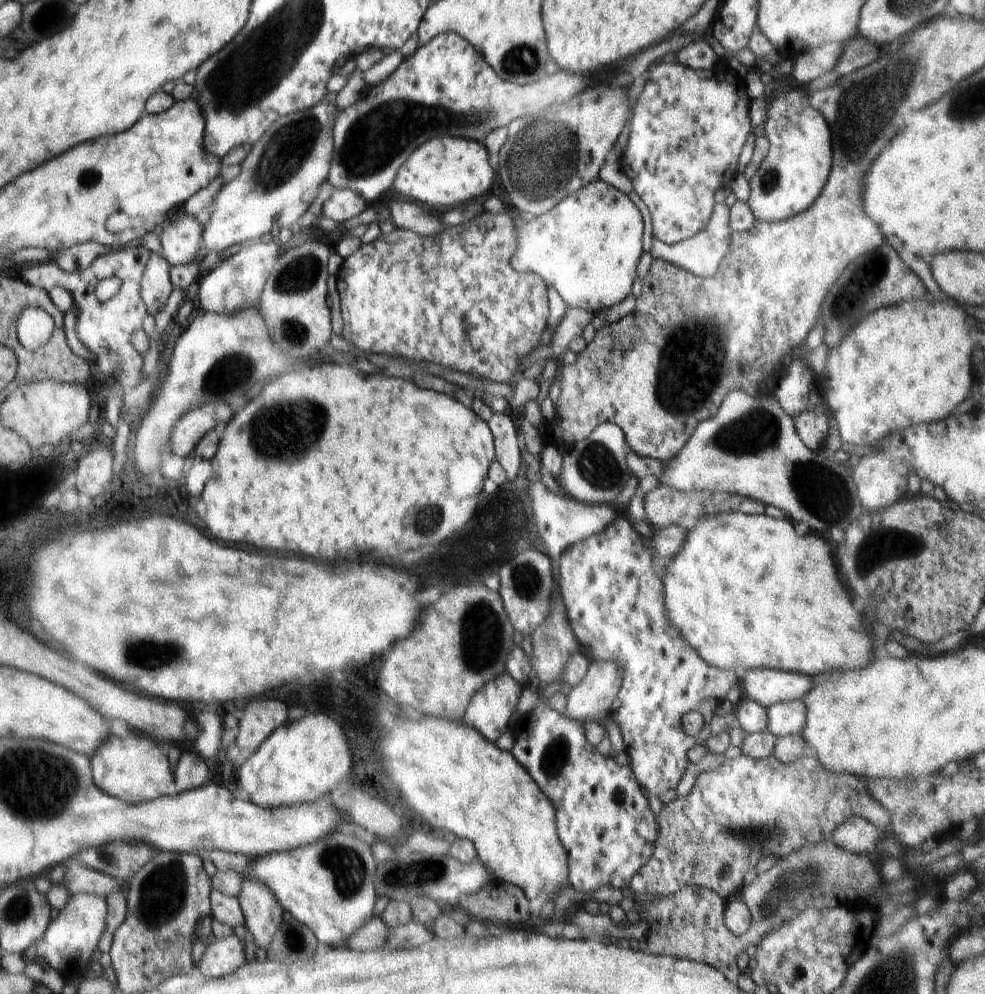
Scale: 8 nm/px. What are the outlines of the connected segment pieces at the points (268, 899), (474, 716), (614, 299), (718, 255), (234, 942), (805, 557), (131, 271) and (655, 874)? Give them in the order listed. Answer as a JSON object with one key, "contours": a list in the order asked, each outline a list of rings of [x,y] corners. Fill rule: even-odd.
{"contours":[[[[241,876],[242,890],[239,903],[244,915],[244,924],[260,949],[266,950],[280,928],[286,913],[266,884]]],[[[507,672],[500,674],[496,680],[486,682],[470,698],[461,723],[478,730],[486,742],[496,745],[496,740],[509,730],[508,721],[517,710],[524,688]]],[[[598,178],[576,192],[565,196],[546,214],[532,216],[520,213],[513,218],[518,248],[512,254],[510,266],[518,272],[534,272],[547,286],[552,286],[566,306],[588,312],[604,310],[620,304],[631,293],[638,261],[644,252],[644,222],[640,211],[627,194]]],[[[715,203],[710,220],[706,224],[706,228],[683,240],[674,244],[664,243],[658,238],[652,238],[652,248],[650,250],[654,259],[665,260],[666,262],[675,264],[689,273],[695,274],[696,277],[714,278],[720,262],[726,256],[726,252],[730,250],[730,209],[725,203]]],[[[235,934],[208,944],[197,969],[206,978],[224,978],[246,964],[244,946]]],[[[738,511],[729,513],[714,513],[706,515],[692,530],[688,529],[682,550],[670,558],[670,564],[661,569],[661,580],[664,584],[664,602],[666,602],[666,616],[668,620],[680,630],[680,636],[688,642],[688,646],[710,666],[732,672],[743,672],[755,668],[771,668],[786,670],[786,672],[798,672],[806,676],[816,676],[818,674],[830,675],[832,672],[852,672],[852,670],[862,670],[878,655],[874,654],[872,642],[866,634],[862,634],[862,624],[858,618],[858,612],[854,610],[848,594],[838,582],[836,568],[830,556],[828,562],[828,542],[822,538],[816,538],[814,532],[809,532],[804,536],[798,536],[794,530],[794,523],[787,517],[780,519],[770,517],[765,514],[752,515]]],[[[142,245],[131,248],[124,246],[124,248],[98,256],[80,273],[68,274],[54,261],[48,259],[28,263],[23,268],[21,277],[30,284],[34,284],[36,280],[51,280],[51,288],[59,286],[73,295],[77,315],[76,334],[78,334],[80,342],[93,353],[94,361],[104,376],[117,376],[124,360],[130,360],[130,356],[134,354],[135,348],[131,342],[132,334],[135,331],[143,330],[143,320],[149,314],[146,304],[142,302],[140,283],[150,256],[152,256],[150,250]],[[111,276],[120,278],[120,289],[118,294],[110,300],[101,302],[96,298],[94,290],[96,290],[98,282]]],[[[804,754],[800,758],[796,758],[794,762],[783,763],[774,755],[763,759],[753,759],[750,756],[740,755],[737,758],[726,759],[716,770],[701,772],[692,782],[692,790],[687,796],[678,797],[667,803],[663,803],[660,815],[657,816],[658,822],[658,842],[654,846],[654,854],[652,858],[644,864],[644,866],[632,877],[631,883],[628,886],[629,894],[633,893],[653,893],[657,895],[674,894],[685,886],[700,886],[716,892],[720,898],[727,900],[728,898],[735,898],[742,890],[744,876],[749,870],[752,870],[757,865],[761,858],[767,856],[774,856],[774,858],[784,859],[794,851],[803,849],[804,847],[812,847],[816,843],[824,842],[832,838],[832,832],[844,824],[846,820],[852,817],[860,817],[866,819],[870,824],[874,824],[878,830],[888,832],[890,830],[890,814],[884,806],[880,806],[874,798],[870,798],[868,794],[867,784],[865,780],[852,774],[840,774],[828,772],[825,768],[820,766],[820,762],[816,760],[816,756],[808,756]]]]}

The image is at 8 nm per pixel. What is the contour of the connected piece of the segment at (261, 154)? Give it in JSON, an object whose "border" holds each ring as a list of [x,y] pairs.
{"border":[[[323,100],[308,110],[287,114],[278,118],[274,124],[270,124],[270,128],[262,134],[262,138],[251,145],[250,154],[240,164],[240,174],[228,182],[216,196],[214,212],[202,227],[202,247],[206,248],[208,253],[226,250],[229,246],[252,239],[269,238],[275,223],[284,228],[296,224],[320,194],[321,185],[328,180],[328,170],[334,152],[332,128],[340,112],[342,108],[338,108],[333,101]]]}

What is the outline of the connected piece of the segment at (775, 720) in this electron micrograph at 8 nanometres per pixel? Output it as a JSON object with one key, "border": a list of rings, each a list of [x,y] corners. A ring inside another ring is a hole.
{"border":[[[801,700],[773,704],[766,709],[768,714],[768,731],[776,738],[801,734],[806,724],[806,706]]]}

